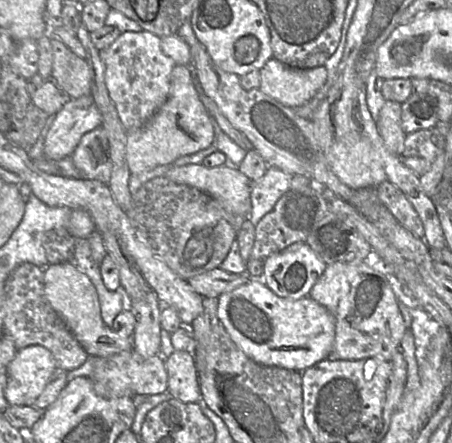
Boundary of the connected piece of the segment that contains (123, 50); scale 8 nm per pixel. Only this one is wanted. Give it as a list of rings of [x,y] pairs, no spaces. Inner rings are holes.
[[[149,31],[123,32],[109,47],[99,51],[105,69],[105,84],[126,132],[141,127],[165,103],[170,75],[176,63],[161,49],[161,38]]]

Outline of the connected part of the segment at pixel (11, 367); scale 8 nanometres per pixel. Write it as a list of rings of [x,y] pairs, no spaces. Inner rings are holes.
[[[43,346],[18,350],[6,369],[4,396],[8,404],[32,406],[56,370],[51,352]]]

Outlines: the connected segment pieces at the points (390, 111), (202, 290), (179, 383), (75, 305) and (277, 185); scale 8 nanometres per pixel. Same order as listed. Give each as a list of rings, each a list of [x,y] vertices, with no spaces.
[[[386,101],[376,122],[377,130],[390,152],[401,156],[406,133],[401,126],[402,103]]]
[[[221,267],[214,268],[187,280],[189,285],[203,297],[219,297],[249,283],[252,277],[246,271],[241,274],[229,273]]]
[[[175,350],[170,356],[164,357],[164,364],[168,374],[167,392],[171,397],[183,403],[201,402],[199,377],[193,352],[190,352],[189,350]]]
[[[62,263],[45,267],[44,293],[51,307],[89,356],[107,357],[133,349],[132,338],[123,338],[105,325],[94,285],[88,276],[73,264]]]
[[[270,166],[265,175],[252,183],[250,220],[257,225],[261,218],[269,213],[277,201],[290,190],[293,175]]]

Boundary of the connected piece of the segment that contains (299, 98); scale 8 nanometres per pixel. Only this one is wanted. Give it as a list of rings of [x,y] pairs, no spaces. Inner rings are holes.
[[[270,58],[260,69],[259,89],[281,104],[295,108],[306,104],[324,85],[327,70],[324,65],[296,68]]]

